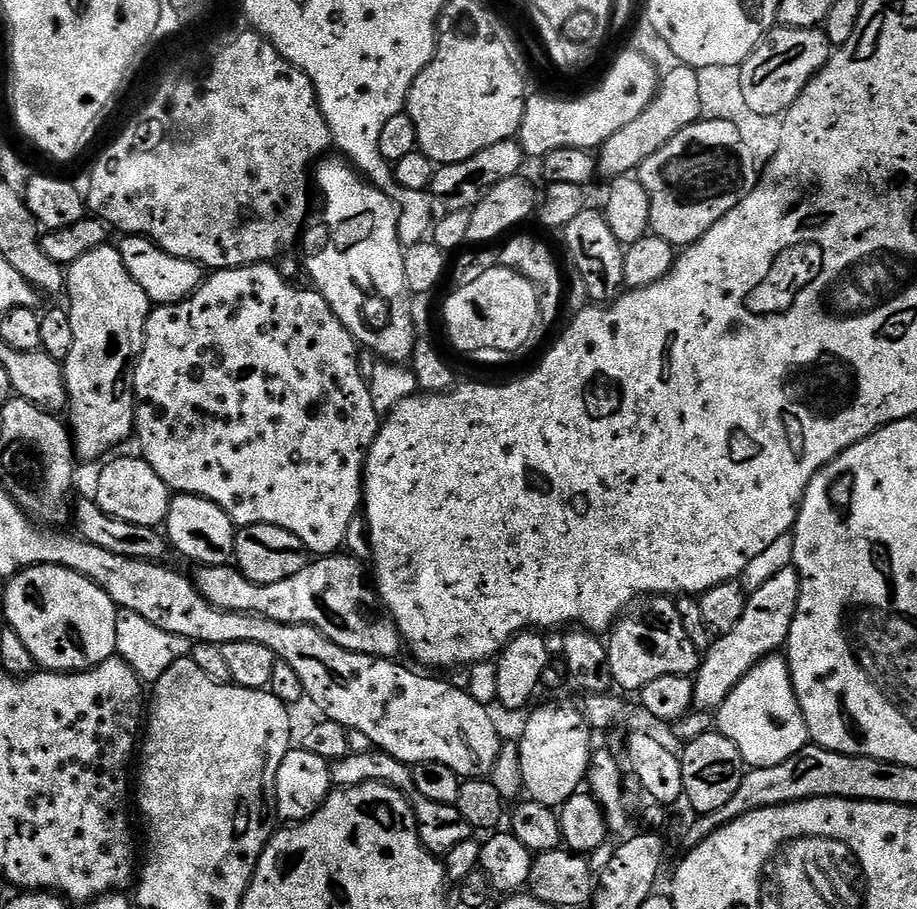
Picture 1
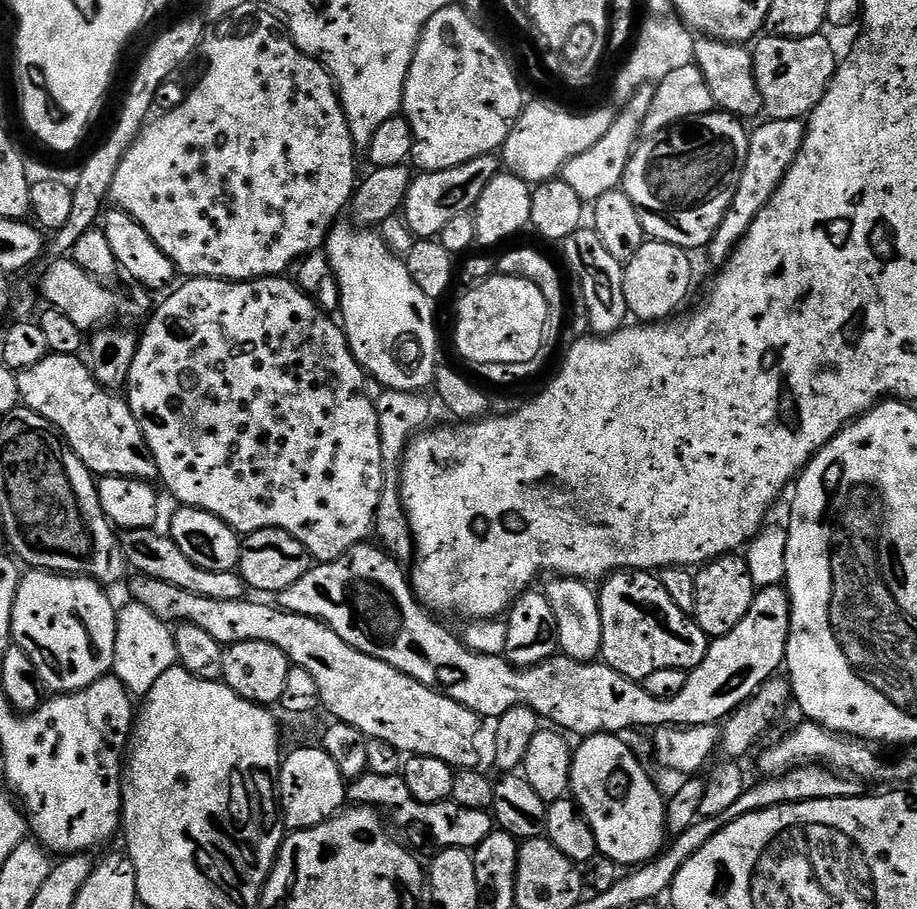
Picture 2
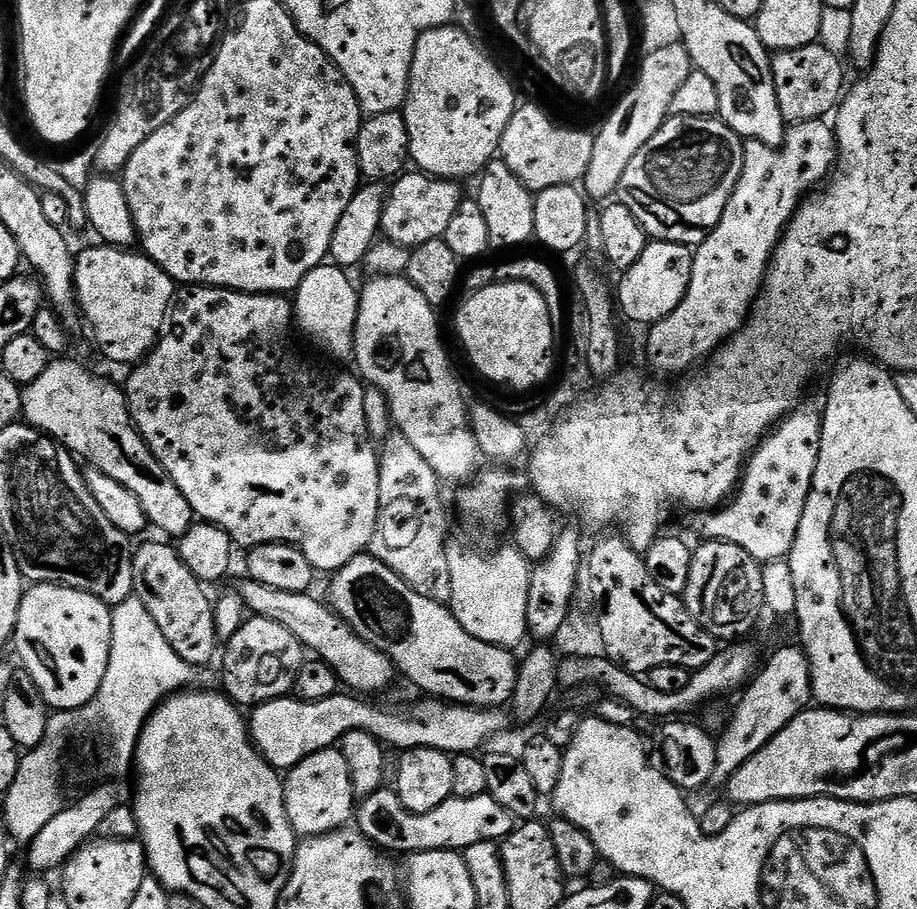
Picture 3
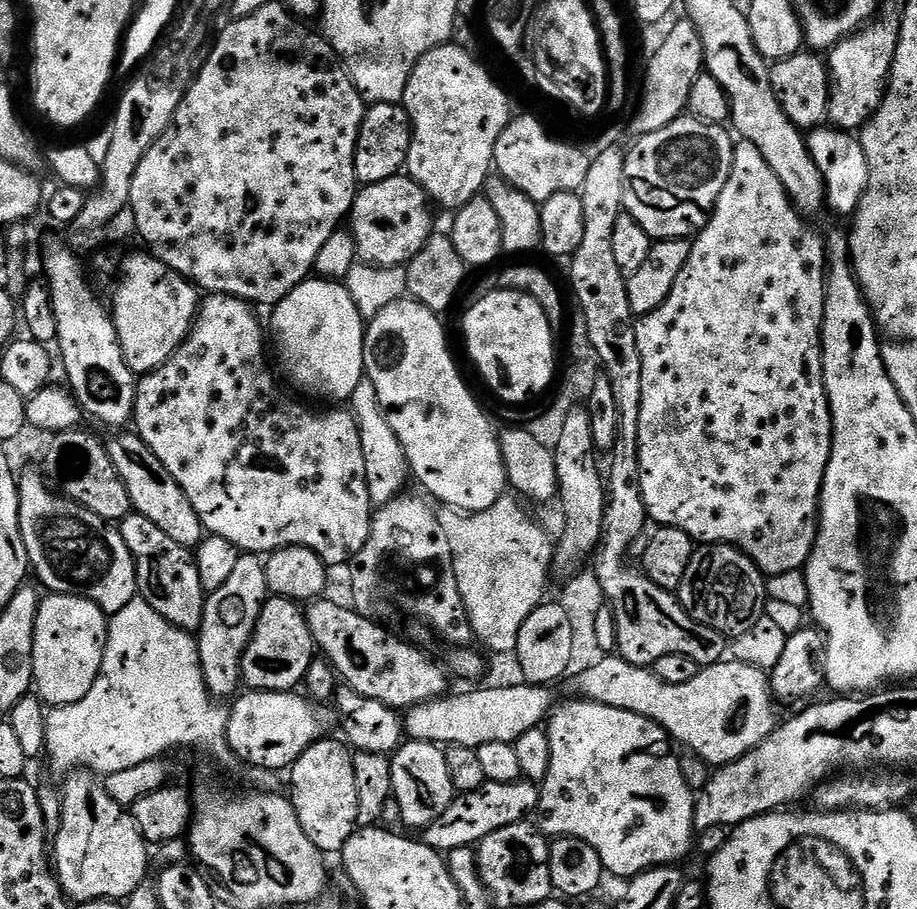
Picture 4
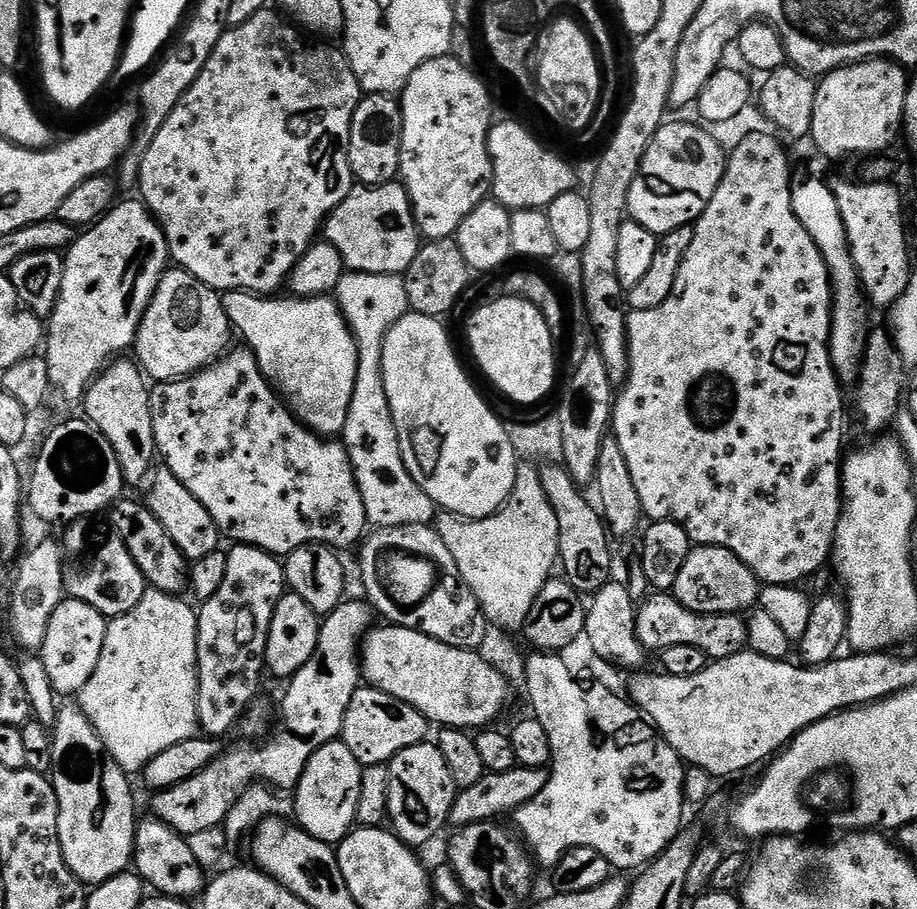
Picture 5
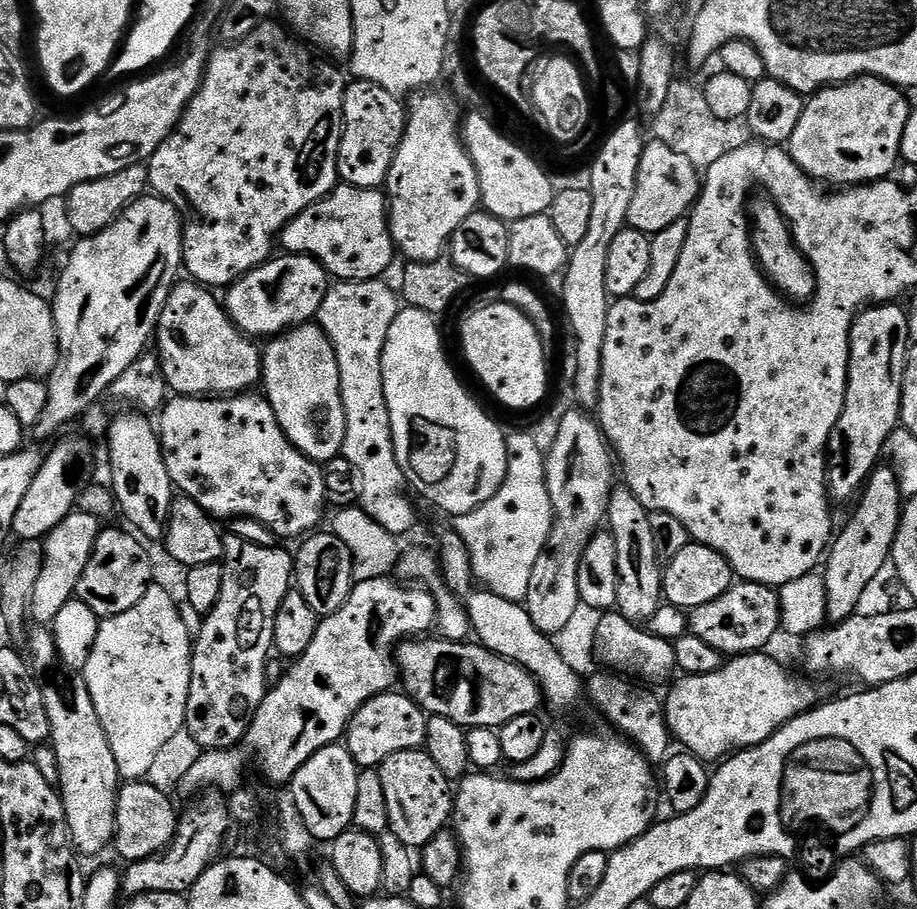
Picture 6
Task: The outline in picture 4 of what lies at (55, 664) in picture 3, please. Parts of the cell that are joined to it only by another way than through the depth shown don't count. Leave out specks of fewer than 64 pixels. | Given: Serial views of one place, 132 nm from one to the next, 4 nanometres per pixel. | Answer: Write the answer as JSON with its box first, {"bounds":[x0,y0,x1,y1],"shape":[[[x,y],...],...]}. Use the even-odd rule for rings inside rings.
{"bounds":[32,594,109,705],"shape":[[[48,594],[41,599],[34,626],[32,678],[35,691],[45,705],[73,704],[86,698],[90,686],[100,677],[108,622],[109,617],[98,605],[81,596]]]}

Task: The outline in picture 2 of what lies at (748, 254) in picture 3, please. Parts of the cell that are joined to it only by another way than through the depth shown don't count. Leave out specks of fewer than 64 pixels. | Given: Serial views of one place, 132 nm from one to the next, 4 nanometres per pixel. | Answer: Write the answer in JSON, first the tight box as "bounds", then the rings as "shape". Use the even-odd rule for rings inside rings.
{"bounds":[707,119,806,266],"shape":[[[765,119],[755,129],[751,129],[748,137],[748,153],[746,166],[742,170],[742,182],[738,182],[738,194],[734,194],[734,202],[730,202],[730,210],[722,218],[712,243],[708,245],[707,255],[716,256],[717,265],[722,266],[741,238],[750,230],[750,226],[758,218],[758,214],[770,202],[770,198],[778,190],[782,178],[790,170],[796,160],[804,141],[806,124],[799,120],[770,120]]]}

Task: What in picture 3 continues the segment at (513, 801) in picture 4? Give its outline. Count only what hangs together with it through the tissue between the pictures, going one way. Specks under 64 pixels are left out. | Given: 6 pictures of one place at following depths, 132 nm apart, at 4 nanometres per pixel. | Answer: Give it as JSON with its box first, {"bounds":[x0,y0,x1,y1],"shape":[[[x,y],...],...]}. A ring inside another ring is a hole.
{"bounds":[354,786,518,854],"shape":[[[385,786],[374,794],[363,797],[354,808],[355,831],[362,833],[370,843],[388,854],[450,852],[469,848],[477,842],[503,842],[517,824],[518,821],[510,814],[510,810],[494,802],[494,798],[487,794],[478,798],[458,798],[451,795],[446,802],[442,802],[442,806],[434,806],[434,810],[418,814],[406,810],[395,791]]]}

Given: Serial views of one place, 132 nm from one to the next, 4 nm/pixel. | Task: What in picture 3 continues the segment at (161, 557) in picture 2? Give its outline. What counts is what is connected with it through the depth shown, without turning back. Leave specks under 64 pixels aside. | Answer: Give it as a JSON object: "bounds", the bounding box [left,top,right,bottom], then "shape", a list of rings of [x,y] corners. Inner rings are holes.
{"bounds":[238,578,398,694],"shape":[[[244,578],[238,585],[238,591],[245,609],[252,616],[270,618],[270,622],[286,626],[286,630],[290,630],[290,634],[294,634],[294,638],[298,638],[298,642],[304,645],[313,657],[319,658],[332,668],[337,681],[343,687],[344,684],[348,687],[345,689],[356,694],[380,692],[391,686],[392,679],[397,679],[398,673],[392,665],[392,660],[362,638],[358,638],[352,627],[337,612],[332,611],[325,601],[310,598],[306,592],[274,590],[274,586],[266,586],[251,578]]]}

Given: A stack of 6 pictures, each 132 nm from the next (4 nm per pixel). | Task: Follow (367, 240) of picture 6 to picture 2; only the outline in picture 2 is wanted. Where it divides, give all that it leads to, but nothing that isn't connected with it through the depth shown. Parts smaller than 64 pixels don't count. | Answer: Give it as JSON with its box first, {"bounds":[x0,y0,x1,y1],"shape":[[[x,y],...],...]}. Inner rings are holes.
{"bounds":[402,155,502,238],"shape":[[[495,155],[474,158],[462,166],[454,166],[450,170],[437,172],[421,171],[408,186],[404,199],[402,219],[408,224],[412,235],[417,238],[439,237],[442,226],[458,214],[471,213],[475,209],[478,198],[482,198],[482,190],[490,186],[490,182],[501,171],[502,164]]]}

